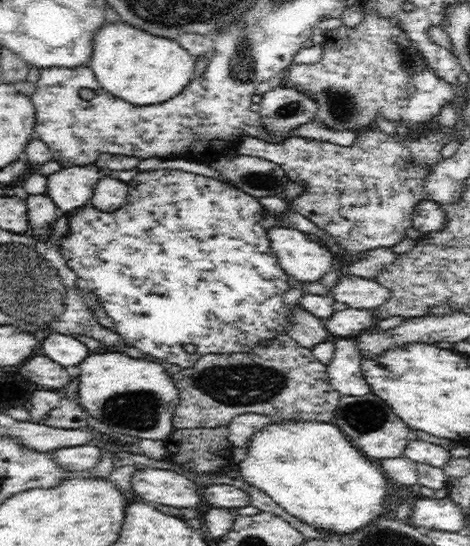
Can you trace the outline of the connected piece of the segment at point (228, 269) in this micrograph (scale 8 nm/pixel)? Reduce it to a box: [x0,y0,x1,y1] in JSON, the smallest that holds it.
[60,169,294,368]

